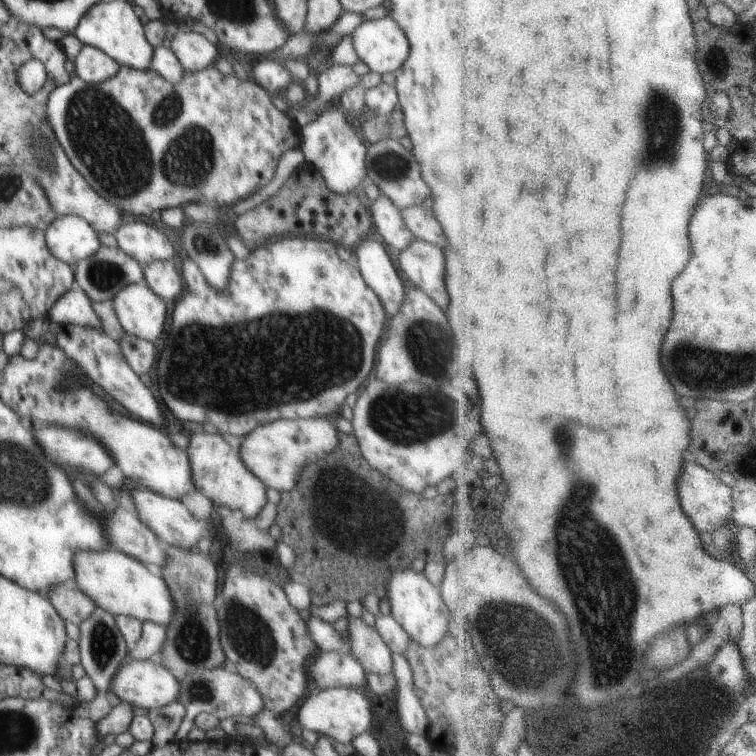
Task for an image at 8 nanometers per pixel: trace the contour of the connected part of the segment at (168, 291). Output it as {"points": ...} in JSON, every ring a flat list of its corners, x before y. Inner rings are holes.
{"points":[[174,259,170,261,156,261,142,265,145,283,155,292,165,303,172,304,180,298,184,290,182,274,178,266,174,264]]}

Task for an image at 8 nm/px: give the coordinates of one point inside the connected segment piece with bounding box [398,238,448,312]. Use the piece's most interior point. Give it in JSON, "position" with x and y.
{"position":[422,263]}

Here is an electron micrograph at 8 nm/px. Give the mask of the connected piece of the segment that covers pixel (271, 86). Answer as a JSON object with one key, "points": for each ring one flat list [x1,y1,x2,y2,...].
{"points":[[266,56,254,60,252,67,250,78,254,78,254,82,260,84,270,95,278,94,278,90,285,90,292,84,290,71,278,64,276,58]]}

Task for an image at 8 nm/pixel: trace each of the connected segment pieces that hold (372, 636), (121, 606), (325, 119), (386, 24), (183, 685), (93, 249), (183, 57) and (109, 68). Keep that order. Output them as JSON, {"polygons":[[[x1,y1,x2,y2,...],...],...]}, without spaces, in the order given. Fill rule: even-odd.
{"polygons":[[[347,612,347,643,351,655,356,662,370,675,393,674,394,658,390,646,382,640,382,636,374,628,368,626,361,616,352,616]],[[112,547,100,552,80,550,74,554,74,570,74,582,88,598,92,598,98,609,136,620,150,620,163,627,170,624,176,610,170,590,164,584,164,578,150,572,140,560]],[[340,110,319,112,317,119,301,128,301,146,304,160,318,170,324,184,336,196,348,196,360,190,366,180,368,147,346,116]],[[391,15,365,20,353,32,355,50,372,72,396,72,409,55,409,42]],[[192,662,192,664,200,666,200,670,190,672,185,677,178,679,180,680,180,698,178,698,177,703,186,708,186,716,184,716,173,740,182,741,186,738,198,713,209,712,221,721,229,717,253,717,265,707,262,697,256,692,255,687,240,674,230,673,221,666,213,669,205,666,202,668,204,662]],[[58,215,44,230,44,238,52,256,74,267,80,261,96,255,103,248,100,235,77,215]],[[179,31,173,36,170,50,188,73,200,72,214,66,220,57,217,46,210,43,199,31]],[[83,45,74,63,74,75,89,83,102,83,116,76,121,68,110,56,90,45]]]}

